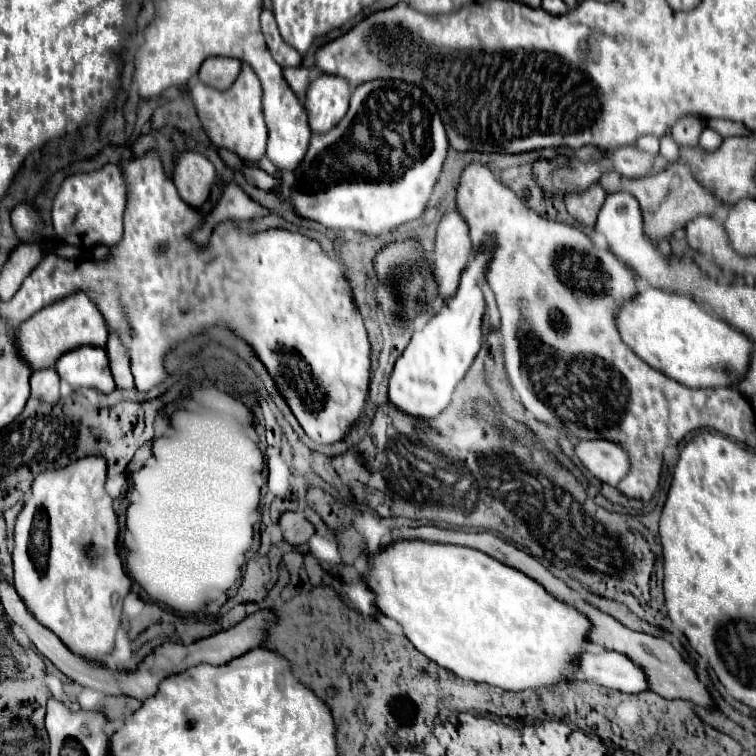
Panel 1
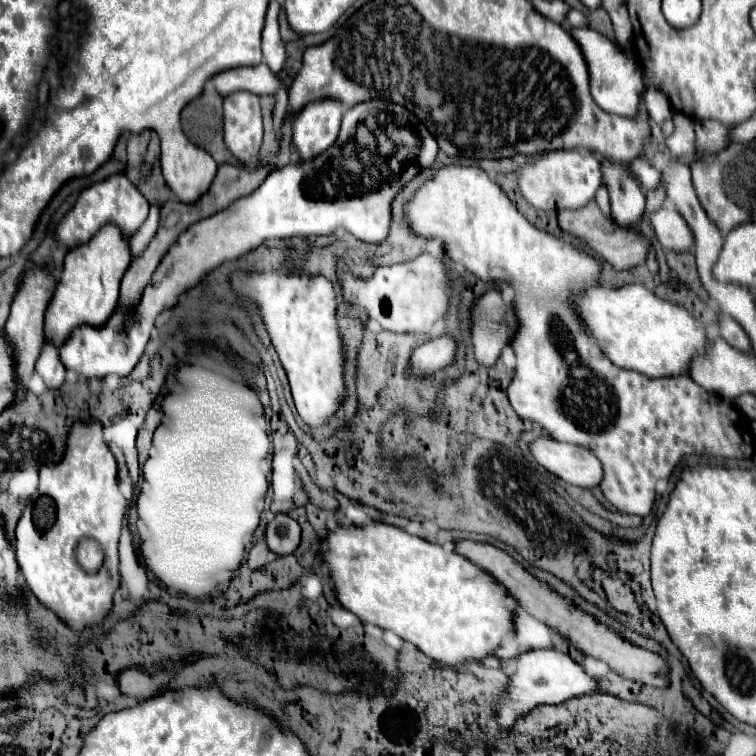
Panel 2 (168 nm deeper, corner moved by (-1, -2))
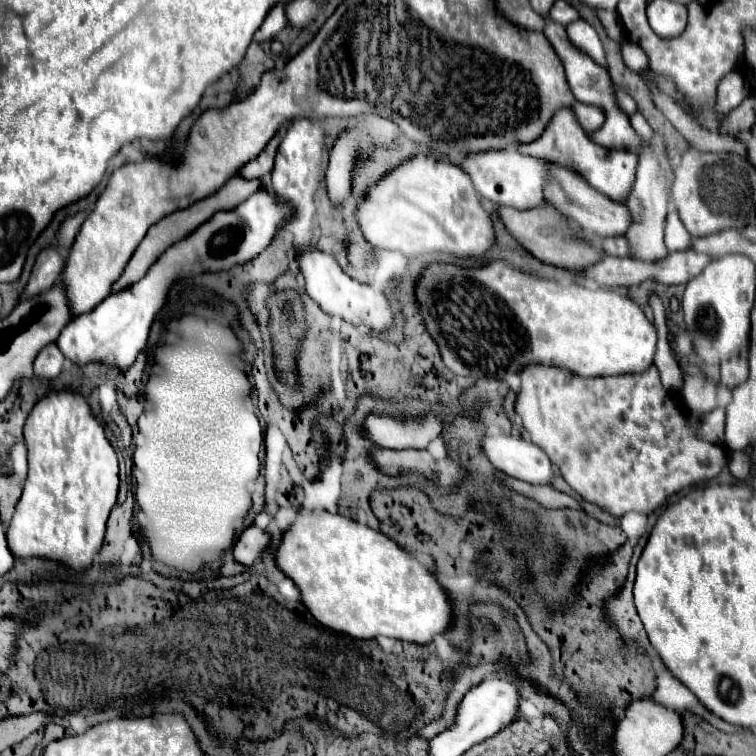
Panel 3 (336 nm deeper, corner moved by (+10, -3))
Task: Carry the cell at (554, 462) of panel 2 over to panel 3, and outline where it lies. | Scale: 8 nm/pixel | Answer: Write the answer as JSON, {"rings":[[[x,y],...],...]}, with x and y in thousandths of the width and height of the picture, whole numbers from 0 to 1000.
{"rings":[[[642,575],[636,581],[636,594],[657,623],[687,636],[726,639],[737,626],[737,618],[724,607],[724,602],[710,589],[689,578]]]}

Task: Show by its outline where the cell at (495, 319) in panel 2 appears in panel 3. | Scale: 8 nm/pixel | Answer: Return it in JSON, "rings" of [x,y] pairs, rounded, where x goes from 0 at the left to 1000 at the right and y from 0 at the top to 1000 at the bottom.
{"rings":[[[649,343],[631,356],[567,348],[549,372],[549,396],[562,433],[581,459],[589,485],[602,496],[626,501],[665,501],[668,493],[687,493],[700,483],[742,485],[774,499],[848,493],[864,483],[869,462],[866,430],[856,425],[851,411],[832,393],[806,382],[774,382],[763,374],[716,369],[665,343]]]}

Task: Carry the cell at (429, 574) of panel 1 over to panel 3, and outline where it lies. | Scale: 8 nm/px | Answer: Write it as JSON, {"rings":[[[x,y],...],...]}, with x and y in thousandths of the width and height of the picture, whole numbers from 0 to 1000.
{"rings":[[[393,673],[390,689],[374,705],[364,729],[366,750],[382,763],[396,784],[403,806],[430,829],[459,837],[470,845],[520,843],[538,851],[567,851],[575,837],[589,837],[597,827],[597,795],[575,761],[565,755],[541,729],[530,726],[522,716],[501,702],[475,694],[467,687],[438,681],[430,676]]]}

